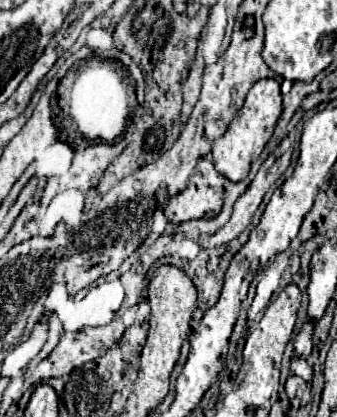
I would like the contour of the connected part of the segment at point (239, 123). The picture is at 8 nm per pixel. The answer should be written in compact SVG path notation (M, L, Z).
M266 78L266 80L258 80L248 96L244 106L238 110L236 118L232 120L232 124L228 126L226 134L222 138L218 138L212 146L212 158L214 158L214 168L226 176L232 182L240 182L248 176L250 164L262 154L266 142L270 140L274 126L278 122L282 114L282 94L280 94L280 84L274 78Z

